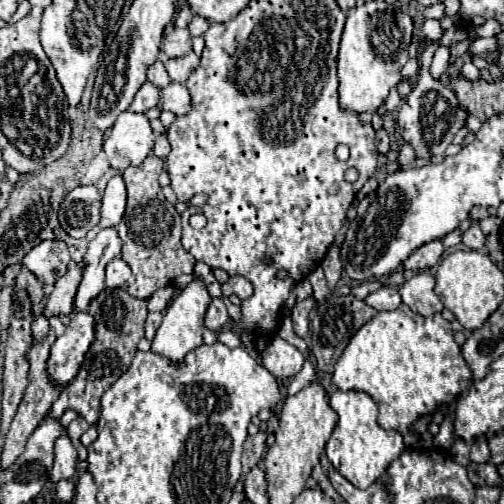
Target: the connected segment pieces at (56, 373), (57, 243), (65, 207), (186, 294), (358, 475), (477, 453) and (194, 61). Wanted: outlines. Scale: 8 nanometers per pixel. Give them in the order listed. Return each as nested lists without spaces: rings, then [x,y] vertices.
[[[78,312],[72,316],[66,332],[56,338],[50,358],[48,374],[58,386],[66,386],[80,370],[84,356],[94,344],[94,318],[90,312]]]
[[[44,240],[22,258],[22,264],[42,284],[54,284],[66,272],[68,262],[70,254],[62,240]]]
[[[78,186],[66,194],[60,204],[58,220],[60,226],[72,238],[84,238],[90,228],[100,220],[100,200],[102,194],[96,186]]]
[[[196,278],[192,284],[188,284],[168,306],[166,316],[156,330],[156,336],[152,340],[152,352],[168,358],[172,364],[182,364],[186,354],[190,350],[196,350],[202,344],[202,332],[204,332],[204,312],[210,304],[210,294],[206,292],[206,286],[202,278]]]
[[[332,392],[330,394],[330,406],[340,416],[330,440],[326,442],[326,456],[332,462],[332,466],[356,488],[368,488],[378,478],[384,476],[388,464],[396,460],[404,450],[402,434],[394,430],[384,430],[378,426],[378,406],[374,400],[364,392]]]
[[[484,440],[472,442],[470,460],[472,460],[472,462],[488,462],[488,460],[490,460],[490,448],[488,448],[488,444],[486,444]]]
[[[190,52],[190,54],[182,56],[182,58],[168,58],[164,64],[166,64],[166,72],[170,74],[170,80],[172,80],[172,82],[186,84],[190,72],[192,72],[194,68],[198,68],[200,58],[198,58],[194,52]]]

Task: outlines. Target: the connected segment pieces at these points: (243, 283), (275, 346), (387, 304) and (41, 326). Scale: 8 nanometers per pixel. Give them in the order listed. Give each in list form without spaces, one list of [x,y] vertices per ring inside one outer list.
[[[234,276],[234,278],[228,278],[228,282],[222,284],[222,296],[232,296],[232,292],[238,296],[238,298],[250,298],[252,296],[252,284],[242,278],[242,276]]]
[[[274,336],[266,350],[262,352],[262,364],[278,378],[292,378],[302,370],[304,364],[304,356],[298,352],[298,348],[294,348],[292,344],[288,344],[286,340],[282,340],[280,336]]]
[[[382,286],[380,290],[372,292],[364,302],[366,302],[368,306],[376,308],[376,310],[396,310],[396,308],[402,304],[402,298],[400,298],[398,288]]]
[[[40,316],[40,318],[34,320],[32,334],[34,334],[34,340],[36,342],[42,342],[48,336],[48,330],[50,330],[50,326],[48,326],[48,318],[46,316]]]

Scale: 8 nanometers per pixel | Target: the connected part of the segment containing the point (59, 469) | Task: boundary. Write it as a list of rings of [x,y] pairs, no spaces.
[[[62,434],[54,442],[54,468],[52,468],[52,482],[58,482],[62,478],[72,478],[76,472],[76,458],[78,452],[68,438],[68,434]]]

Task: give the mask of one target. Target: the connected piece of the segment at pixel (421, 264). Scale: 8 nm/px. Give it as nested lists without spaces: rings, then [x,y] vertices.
[[[432,240],[432,242],[420,246],[416,252],[412,252],[404,260],[404,268],[406,270],[426,270],[426,268],[432,268],[434,264],[438,264],[442,260],[442,252],[444,252],[442,242],[440,240]]]

